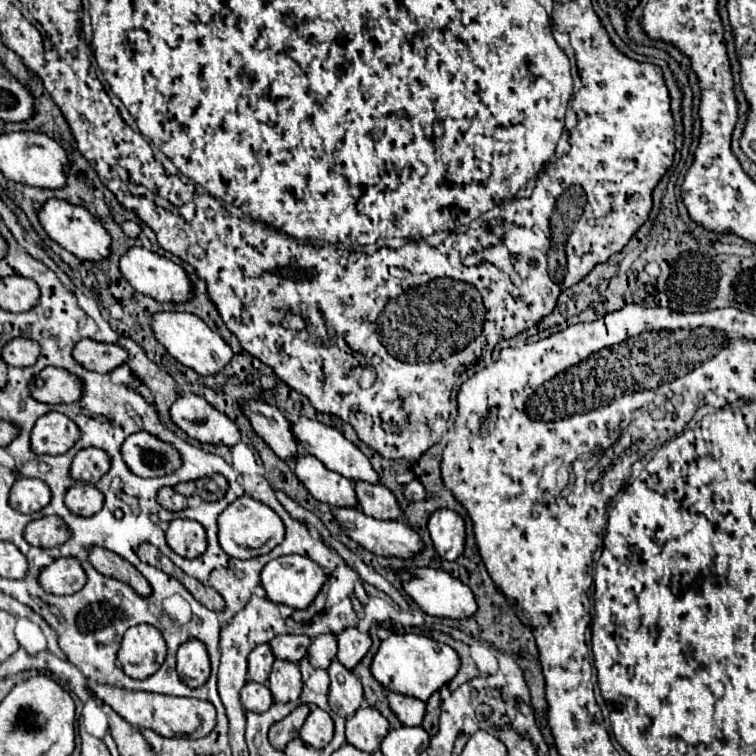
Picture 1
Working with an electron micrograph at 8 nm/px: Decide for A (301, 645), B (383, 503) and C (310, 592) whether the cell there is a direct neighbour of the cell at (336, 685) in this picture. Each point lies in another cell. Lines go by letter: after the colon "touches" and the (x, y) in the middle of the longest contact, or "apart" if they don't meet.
A: apart
B: apart
C: apart

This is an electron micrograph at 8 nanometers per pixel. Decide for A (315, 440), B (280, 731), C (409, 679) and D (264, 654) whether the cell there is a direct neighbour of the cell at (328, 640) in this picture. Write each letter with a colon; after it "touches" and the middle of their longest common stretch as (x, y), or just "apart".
A: apart
B: apart
C: apart
D: apart

